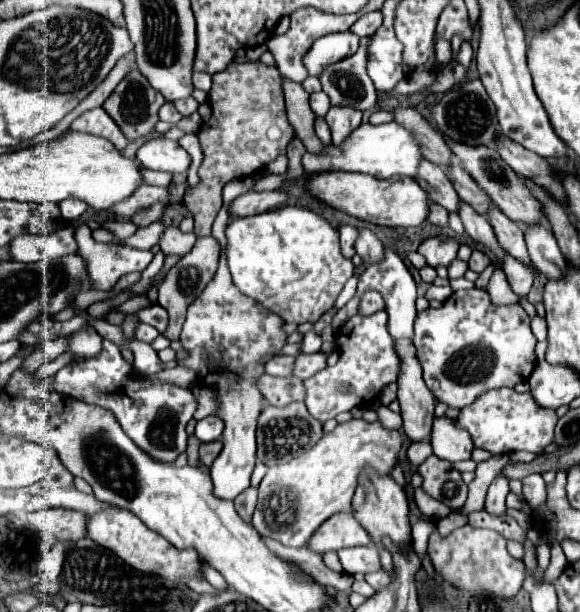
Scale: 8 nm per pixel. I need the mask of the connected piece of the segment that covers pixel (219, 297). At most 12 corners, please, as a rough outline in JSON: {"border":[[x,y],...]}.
{"border":[[222,253],[188,309],[182,365],[214,379],[214,495],[250,487],[256,381],[282,321],[234,287]]}

